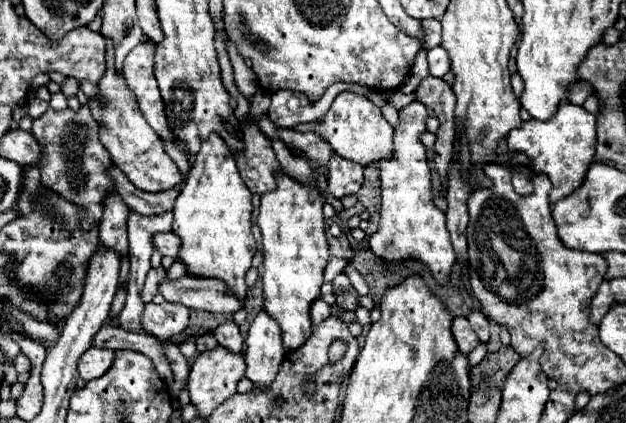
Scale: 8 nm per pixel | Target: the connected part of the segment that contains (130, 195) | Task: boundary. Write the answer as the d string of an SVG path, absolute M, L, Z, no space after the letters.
M116 166L110 170L110 174L112 174L114 182L116 182L118 194L128 204L128 208L134 210L134 212L138 212L138 214L142 214L142 216L170 212L174 208L174 202L176 202L174 198L178 196L178 192L182 190L182 186L186 184L186 176L182 176L180 184L172 192L149 193L135 188L124 173L119 168L116 168Z

